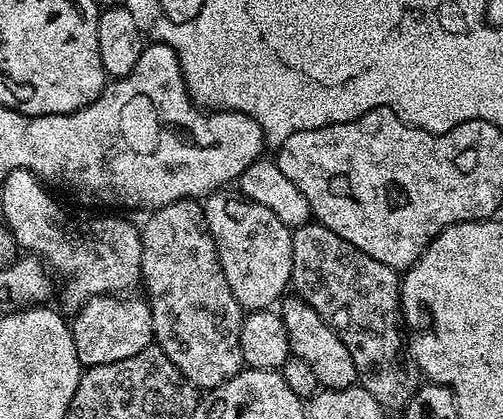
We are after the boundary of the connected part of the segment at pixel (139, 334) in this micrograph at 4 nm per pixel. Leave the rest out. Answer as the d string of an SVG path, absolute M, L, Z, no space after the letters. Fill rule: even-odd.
M99 294L75 311L71 319L72 339L78 352L81 367L98 364L114 364L126 360L126 356L138 356L138 352L153 345L152 309L143 297Z

